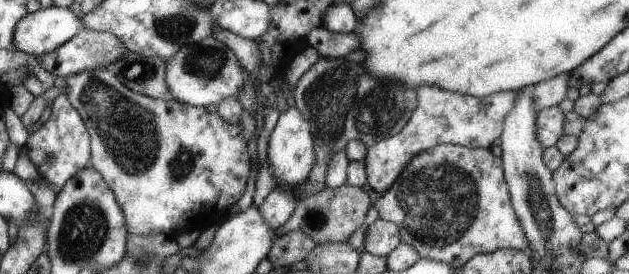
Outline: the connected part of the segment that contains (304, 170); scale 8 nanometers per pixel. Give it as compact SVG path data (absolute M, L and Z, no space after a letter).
M288 106L284 112L279 114L277 126L269 138L269 164L271 164L273 176L277 180L277 188L288 192L291 191L291 186L304 183L311 174L313 162L315 162L315 142L313 142L311 126L303 118L303 114L297 106Z

